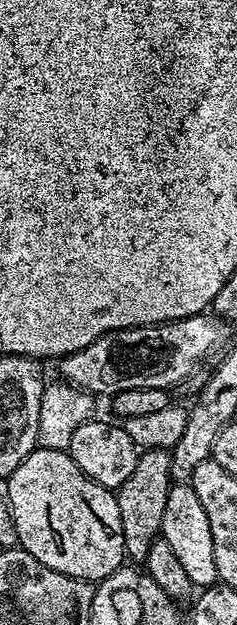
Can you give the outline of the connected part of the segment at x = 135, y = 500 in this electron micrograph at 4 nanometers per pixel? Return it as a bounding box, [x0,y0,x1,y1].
[117,450,172,561]

